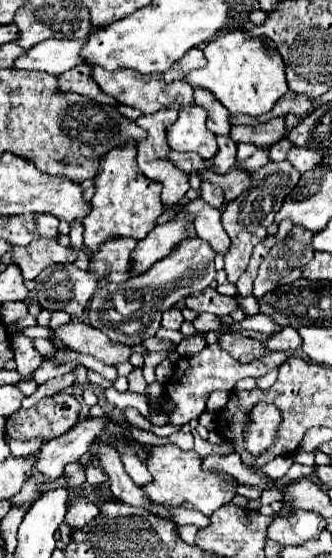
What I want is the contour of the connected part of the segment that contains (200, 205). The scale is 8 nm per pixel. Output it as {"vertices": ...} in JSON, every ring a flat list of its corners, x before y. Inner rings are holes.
{"vertices":[[194,199,186,205,164,205,164,213,174,213,178,211,178,215,190,215,194,219,194,227,198,231,200,239,206,239,214,251,218,253,226,253,228,251,228,235,224,233,224,227,220,223,220,211,210,207,206,201,202,199]]}

